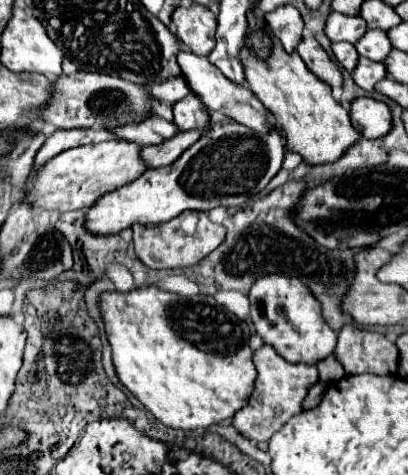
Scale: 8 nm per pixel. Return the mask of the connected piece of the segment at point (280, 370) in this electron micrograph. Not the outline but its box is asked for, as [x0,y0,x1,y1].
[232,345,318,441]

